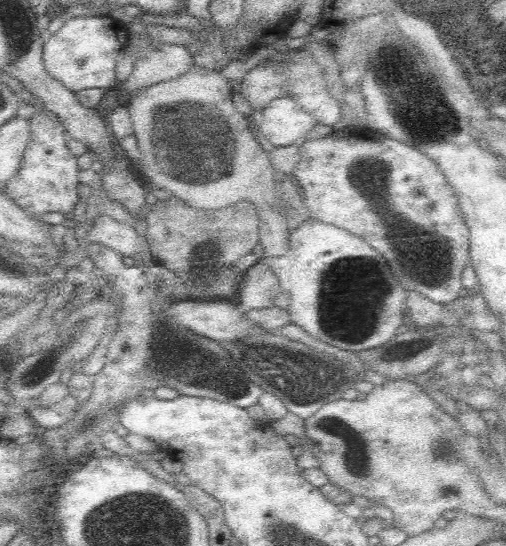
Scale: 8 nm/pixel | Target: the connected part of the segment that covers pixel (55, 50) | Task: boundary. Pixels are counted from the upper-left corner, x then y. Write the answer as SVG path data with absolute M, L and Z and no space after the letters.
M73 16L43 44L44 68L49 77L63 83L73 94L85 89L116 88L120 82L115 76L115 68L129 37L125 23L113 17Z

